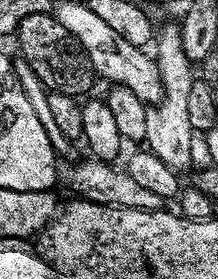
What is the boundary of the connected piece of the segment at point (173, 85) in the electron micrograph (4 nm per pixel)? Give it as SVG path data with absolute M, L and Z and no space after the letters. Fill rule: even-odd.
M179 26L164 27L161 31L159 28L154 39L155 47L154 58L161 73L164 96L159 103L148 107L144 143L147 150L152 151L154 157L158 157L158 161L166 161L166 165L170 165L172 171L184 173L184 170L192 163L194 132L186 110L186 101L190 98L190 85L194 81L194 75L192 75L194 63L186 57Z

